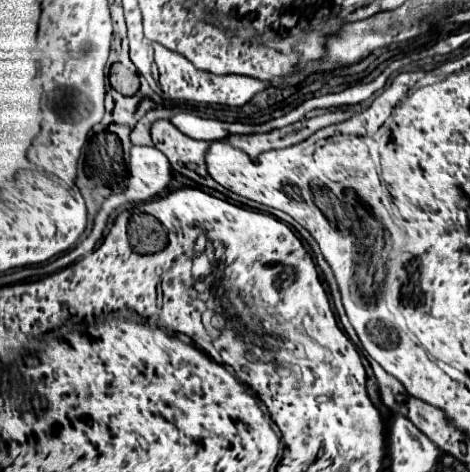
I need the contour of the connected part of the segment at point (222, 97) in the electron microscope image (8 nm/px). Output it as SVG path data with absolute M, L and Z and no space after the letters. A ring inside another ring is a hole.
M154 43L154 59L160 71L160 87L164 91L166 97L170 97L173 101L184 101L188 103L198 103L200 105L226 105L230 107L242 107L256 95L262 91L260 83L256 83L256 79L244 77L244 75L214 75L208 71L200 71L196 69L192 63L188 63L188 59L184 59L184 55L180 55L178 51L166 49L160 43ZM230 81L242 81L242 85L234 85Z

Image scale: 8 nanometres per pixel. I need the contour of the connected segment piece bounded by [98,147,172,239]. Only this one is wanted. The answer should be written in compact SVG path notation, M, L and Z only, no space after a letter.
M132 147L132 157L130 157L130 181L128 187L112 195L104 201L100 209L100 239L102 231L108 223L108 217L114 209L126 205L126 203L142 203L150 201L152 197L160 195L172 181L172 165L168 157L164 157L162 151L156 147Z

